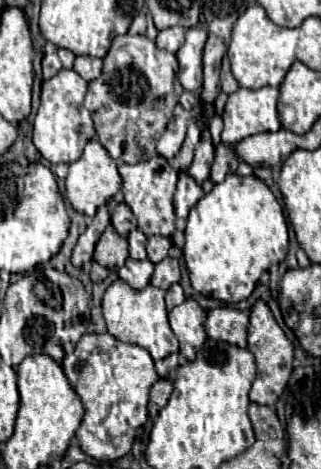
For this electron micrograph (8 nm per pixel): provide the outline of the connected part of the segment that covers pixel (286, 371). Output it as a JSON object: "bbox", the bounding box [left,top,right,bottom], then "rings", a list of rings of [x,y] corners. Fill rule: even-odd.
{"bbox":[249,300,293,406],"rings":[[[257,300],[255,306],[251,308],[249,350],[253,352],[255,362],[257,362],[257,378],[251,386],[249,398],[251,398],[251,402],[273,406],[279,400],[279,396],[283,394],[283,390],[289,382],[289,376],[293,372],[293,344],[289,342],[289,338],[285,336],[285,332],[277,324],[273,312],[269,310],[269,306],[263,300]]]}

